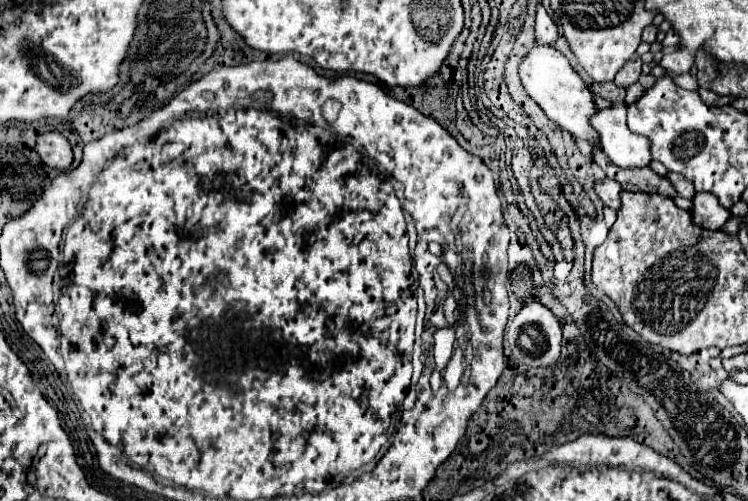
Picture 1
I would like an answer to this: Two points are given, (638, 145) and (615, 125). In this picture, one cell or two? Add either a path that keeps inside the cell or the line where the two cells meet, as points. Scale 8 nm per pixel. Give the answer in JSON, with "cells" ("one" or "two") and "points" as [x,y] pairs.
{"cells":"one","points":[[625,138]]}

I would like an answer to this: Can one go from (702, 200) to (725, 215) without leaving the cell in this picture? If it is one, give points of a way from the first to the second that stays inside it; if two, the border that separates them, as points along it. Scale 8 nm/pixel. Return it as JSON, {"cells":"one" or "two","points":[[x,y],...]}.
{"cells":"one","points":[[713,209]]}

